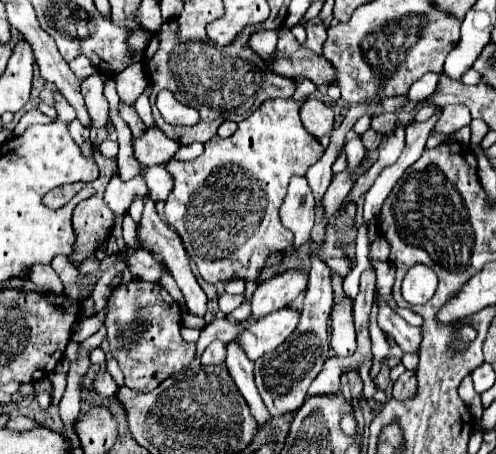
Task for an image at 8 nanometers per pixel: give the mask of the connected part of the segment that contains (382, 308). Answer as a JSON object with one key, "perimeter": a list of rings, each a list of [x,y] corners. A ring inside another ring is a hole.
{"perimeter":[[[379,300],[379,326],[381,330],[391,336],[397,346],[403,352],[411,352],[411,354],[419,354],[419,346],[421,346],[421,328],[413,328],[409,326],[387,302]]]}

